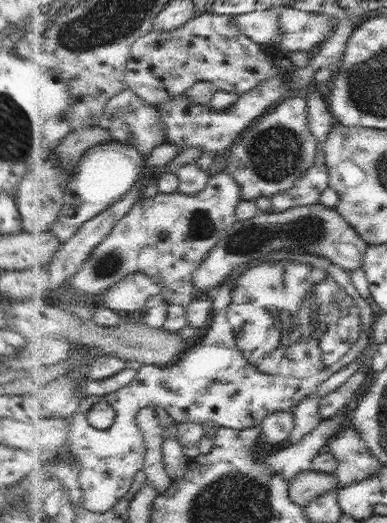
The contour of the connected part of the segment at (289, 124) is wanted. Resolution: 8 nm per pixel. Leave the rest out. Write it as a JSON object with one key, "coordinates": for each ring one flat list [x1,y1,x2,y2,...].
{"coordinates":[[306,96,286,98,274,112,264,115,243,134,242,144,232,146,229,171,243,187,243,200,273,197,291,189,315,165,319,142,311,131,310,102]]}

